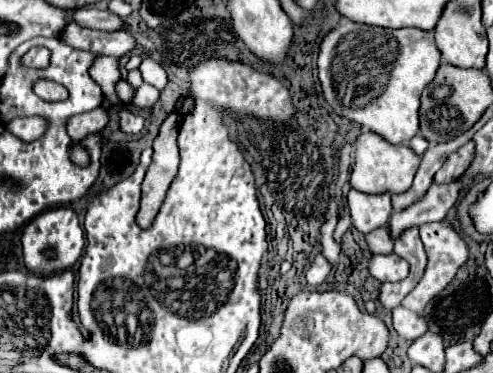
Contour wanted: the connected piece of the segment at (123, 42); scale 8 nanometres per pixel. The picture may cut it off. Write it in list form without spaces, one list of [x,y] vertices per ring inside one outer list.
[[[74,20],[68,22],[60,40],[80,50],[90,50],[96,54],[106,54],[116,58],[130,54],[138,46],[134,36],[128,30],[116,32],[91,30],[76,24]]]

